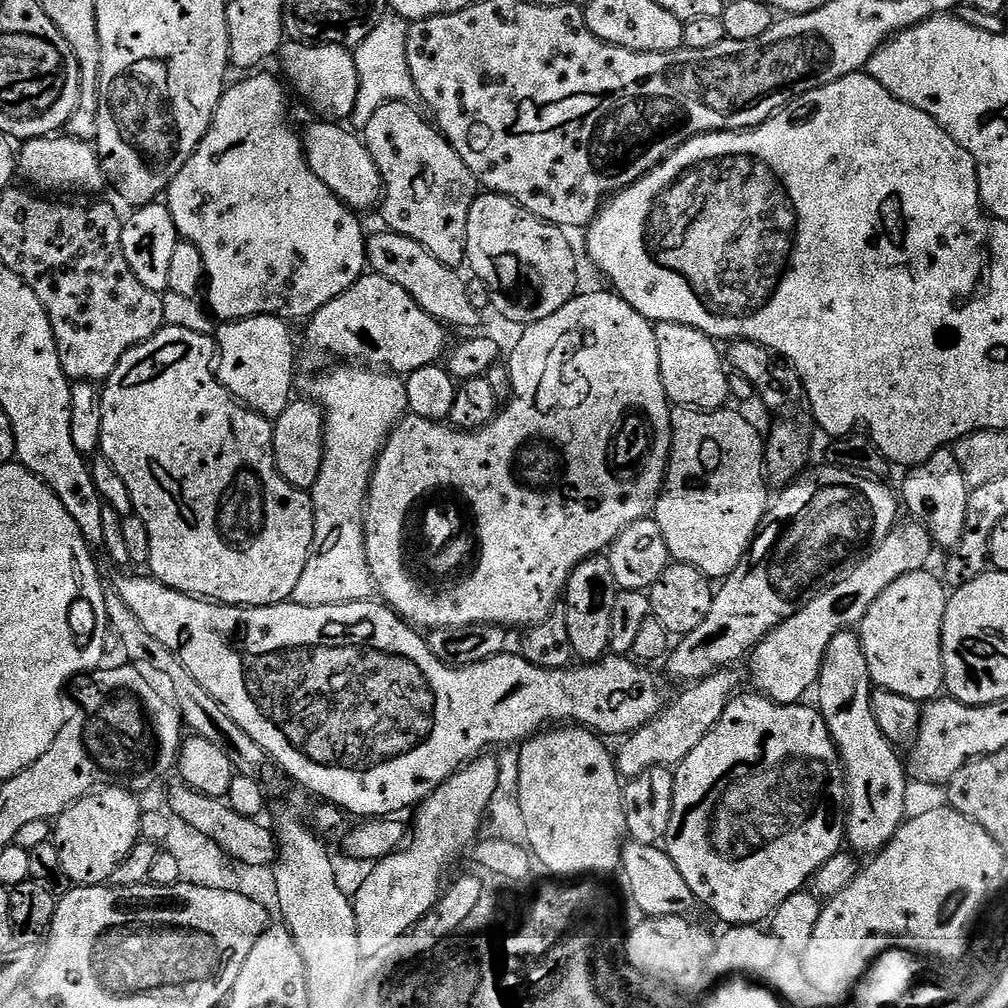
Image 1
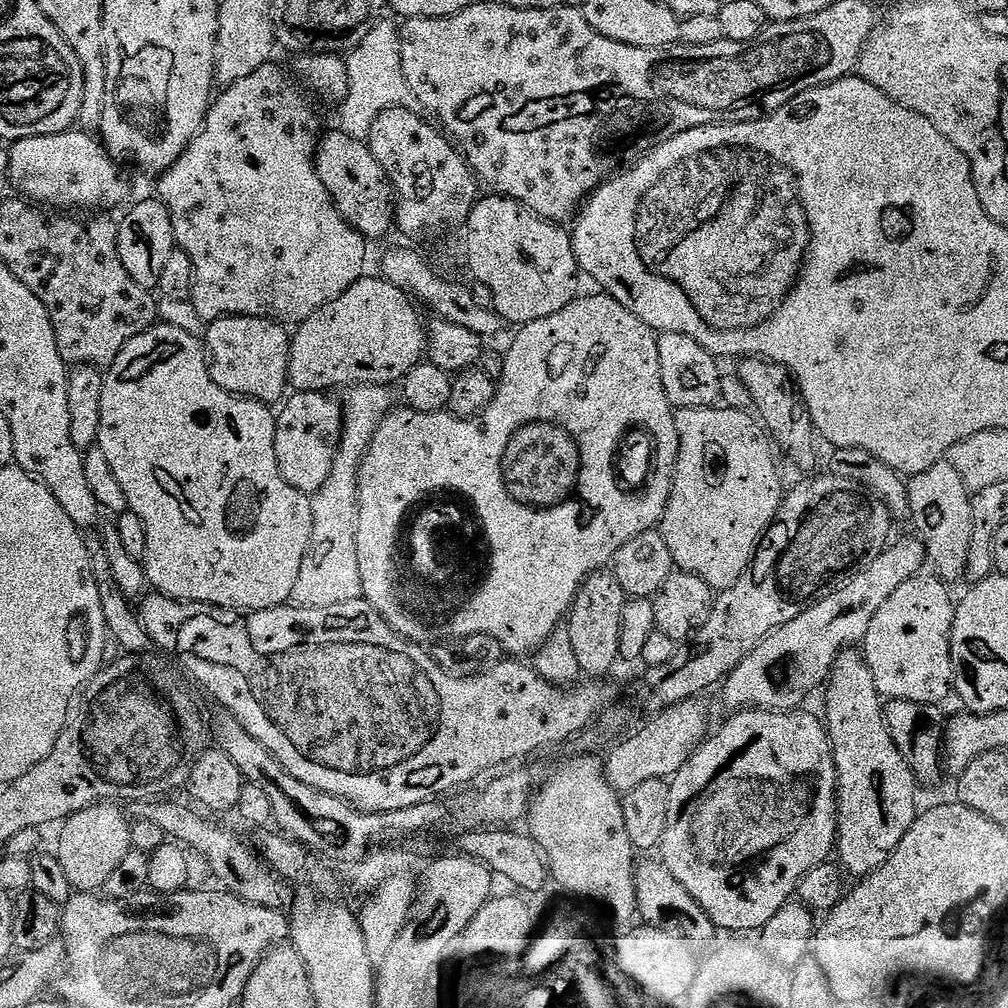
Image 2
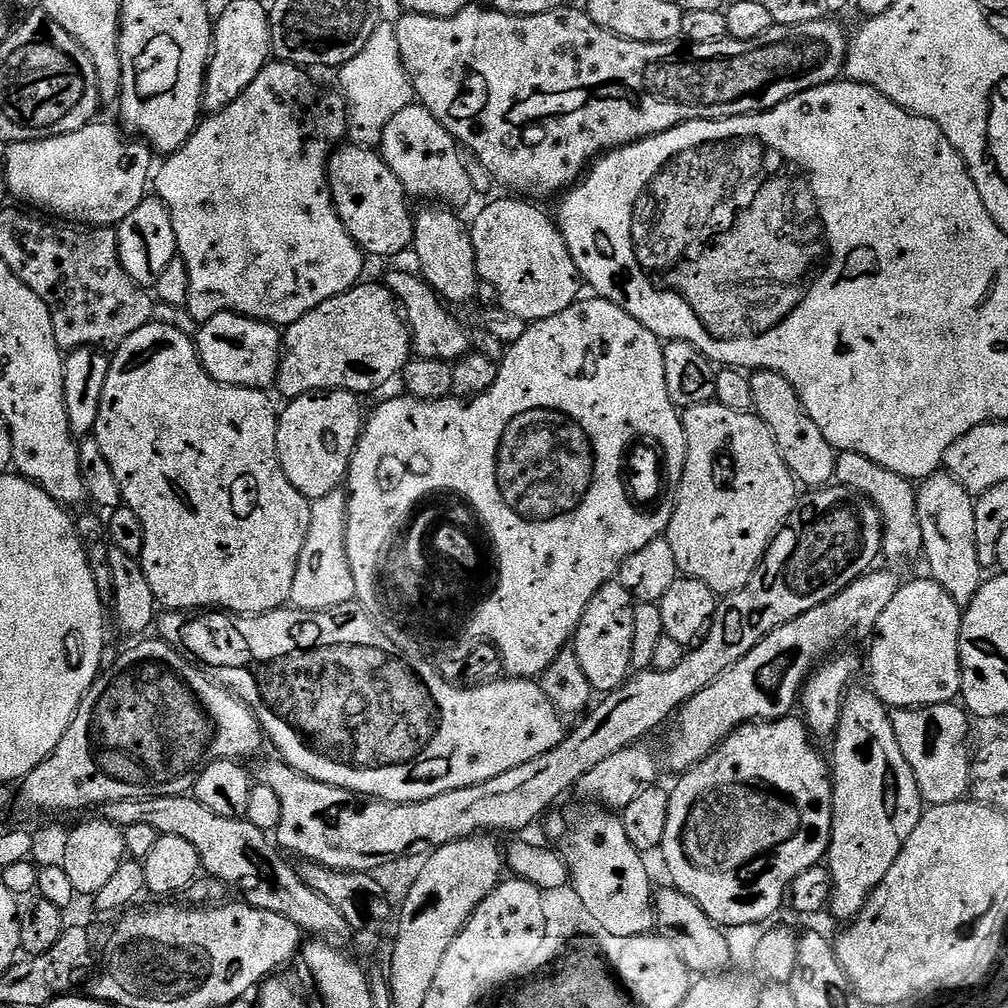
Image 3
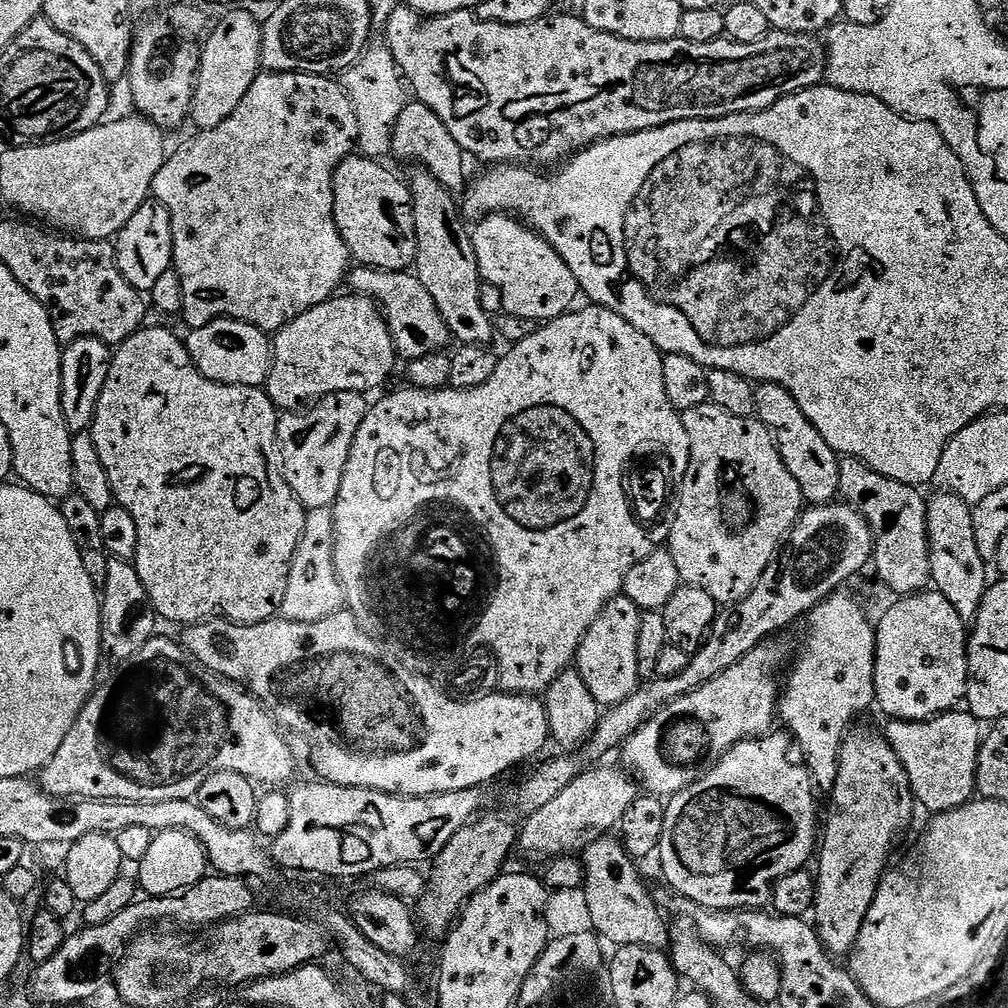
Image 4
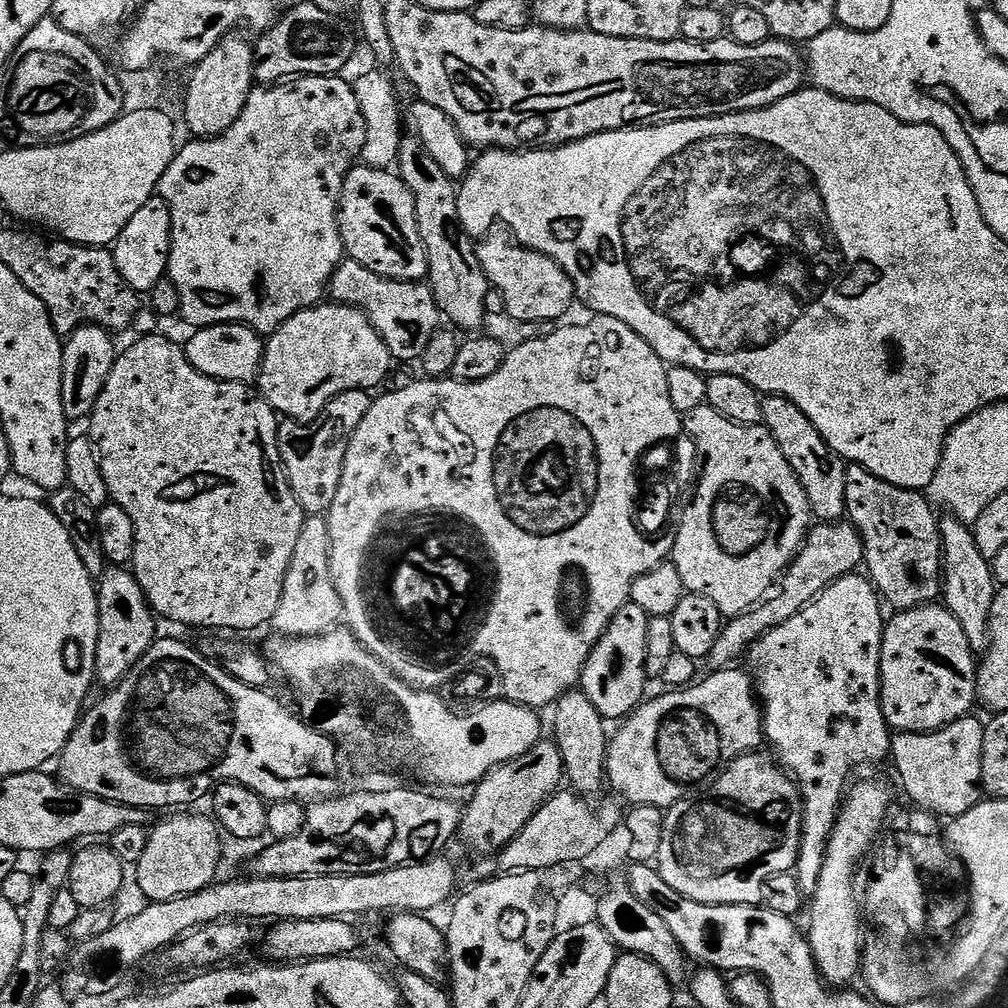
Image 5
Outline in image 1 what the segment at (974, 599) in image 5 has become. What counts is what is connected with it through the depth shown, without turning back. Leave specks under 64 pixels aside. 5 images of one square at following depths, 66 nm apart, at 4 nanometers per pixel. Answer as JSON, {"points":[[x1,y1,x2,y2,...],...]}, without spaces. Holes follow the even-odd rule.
{"points":[[951,447,939,448,926,462,915,465,912,472,904,480,904,496,902,492,902,504,908,507,908,512,915,523,920,524,930,534,933,545,937,549,951,550,958,546,962,538,962,530,966,530,966,502,968,501,969,487,964,477,962,466,958,466,958,458]]}

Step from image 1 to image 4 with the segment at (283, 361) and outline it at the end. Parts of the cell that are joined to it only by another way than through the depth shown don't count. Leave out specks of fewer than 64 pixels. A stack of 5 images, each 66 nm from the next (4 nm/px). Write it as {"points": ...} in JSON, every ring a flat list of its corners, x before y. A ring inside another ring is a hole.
{"points":[[212,320,205,328,187,333,188,353,194,366,206,378,230,386,264,388,272,369,272,345,269,333,241,320]]}

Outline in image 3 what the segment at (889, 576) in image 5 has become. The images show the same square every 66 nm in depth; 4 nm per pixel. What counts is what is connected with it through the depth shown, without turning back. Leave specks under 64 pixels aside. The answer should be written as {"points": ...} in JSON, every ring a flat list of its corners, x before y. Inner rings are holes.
{"points":[[840,452,836,457,835,483,869,500,878,510,884,524,882,552,885,557,888,555,892,560,908,560,911,556,919,557,923,553,922,526,918,526,917,485,913,481,870,462,870,458,862,458,862,454]]}

